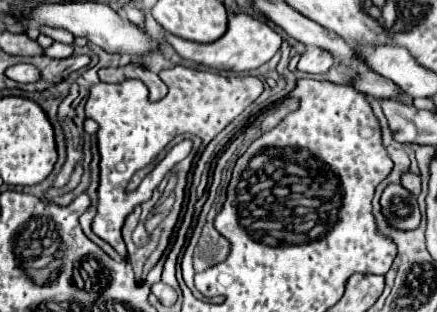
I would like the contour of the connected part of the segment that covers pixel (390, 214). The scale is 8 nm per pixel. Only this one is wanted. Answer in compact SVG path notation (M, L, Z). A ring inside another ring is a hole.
M392 183L384 189L380 197L382 213L388 217L390 225L398 229L412 229L420 223L420 209L416 197L410 191L404 191L400 183Z

